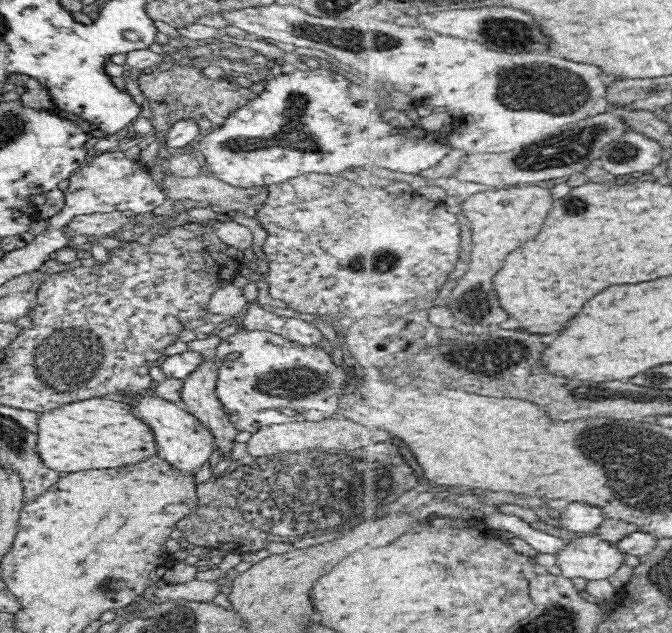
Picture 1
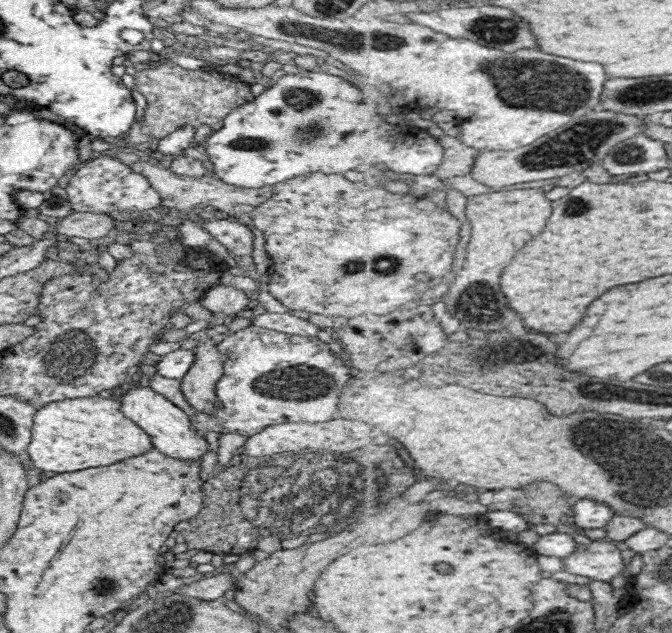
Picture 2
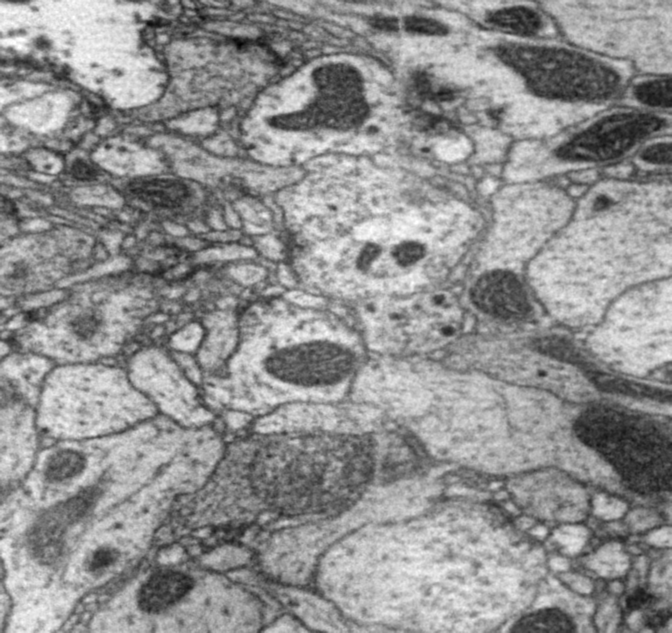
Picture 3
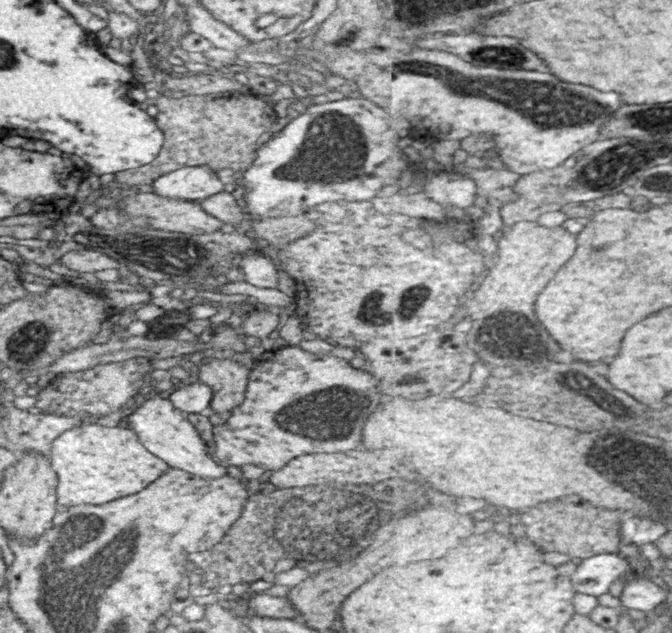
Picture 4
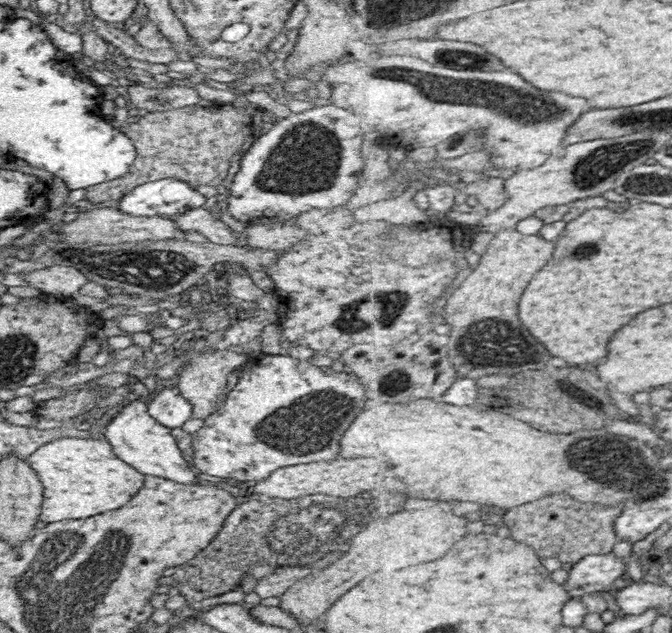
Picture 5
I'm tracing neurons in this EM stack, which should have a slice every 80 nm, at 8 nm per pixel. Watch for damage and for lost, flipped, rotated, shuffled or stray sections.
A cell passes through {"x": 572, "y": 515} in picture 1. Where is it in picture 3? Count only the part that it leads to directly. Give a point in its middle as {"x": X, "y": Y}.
{"x": 606, "y": 507}

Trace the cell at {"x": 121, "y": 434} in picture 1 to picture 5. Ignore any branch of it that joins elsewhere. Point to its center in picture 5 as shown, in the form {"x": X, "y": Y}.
{"x": 81, "y": 477}

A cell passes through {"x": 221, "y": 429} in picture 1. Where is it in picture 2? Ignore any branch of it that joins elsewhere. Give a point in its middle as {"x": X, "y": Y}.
{"x": 198, "y": 384}

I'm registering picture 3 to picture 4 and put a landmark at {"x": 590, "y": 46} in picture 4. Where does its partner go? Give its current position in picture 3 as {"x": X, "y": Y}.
{"x": 601, "y": 14}

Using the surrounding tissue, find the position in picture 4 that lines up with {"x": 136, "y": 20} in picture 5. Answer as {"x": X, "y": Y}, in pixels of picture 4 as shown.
{"x": 164, "y": 6}

